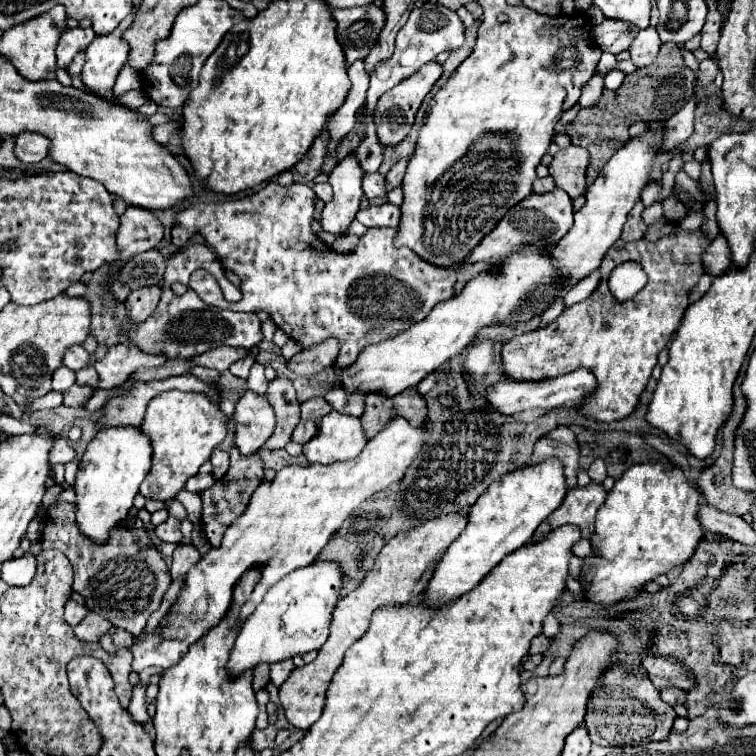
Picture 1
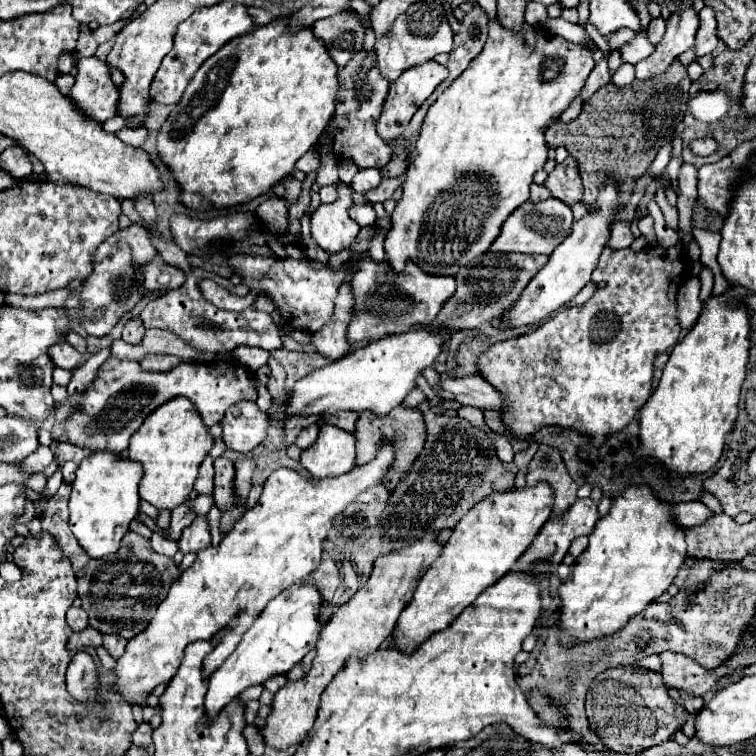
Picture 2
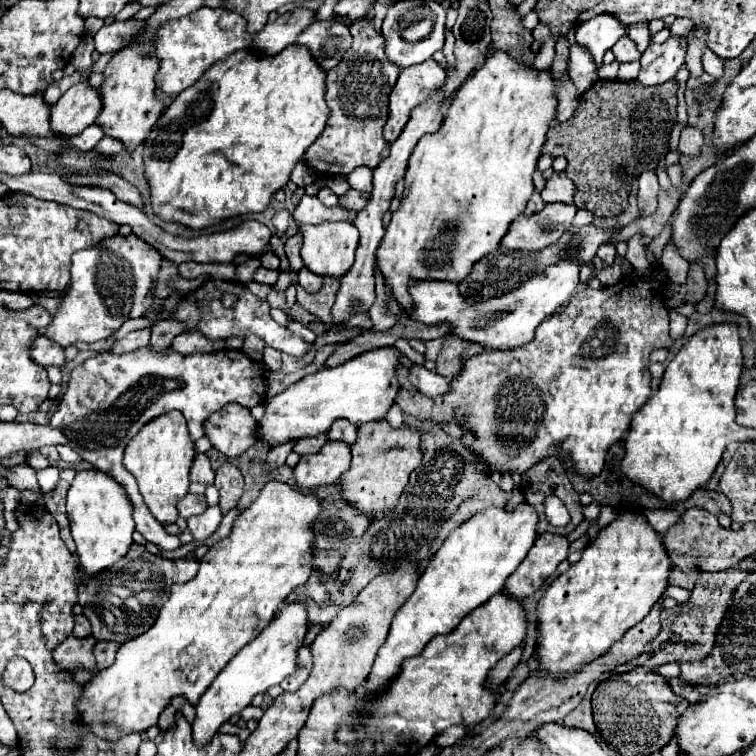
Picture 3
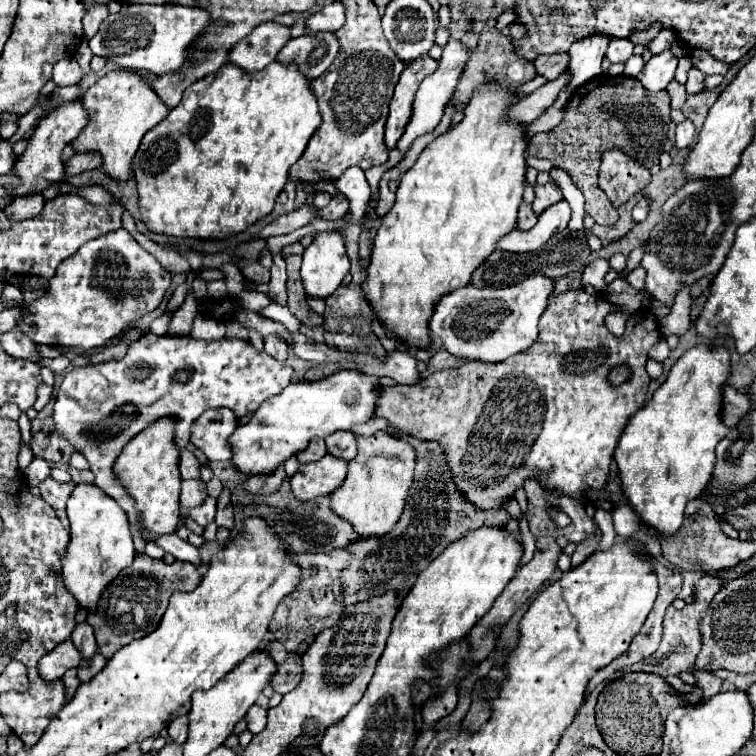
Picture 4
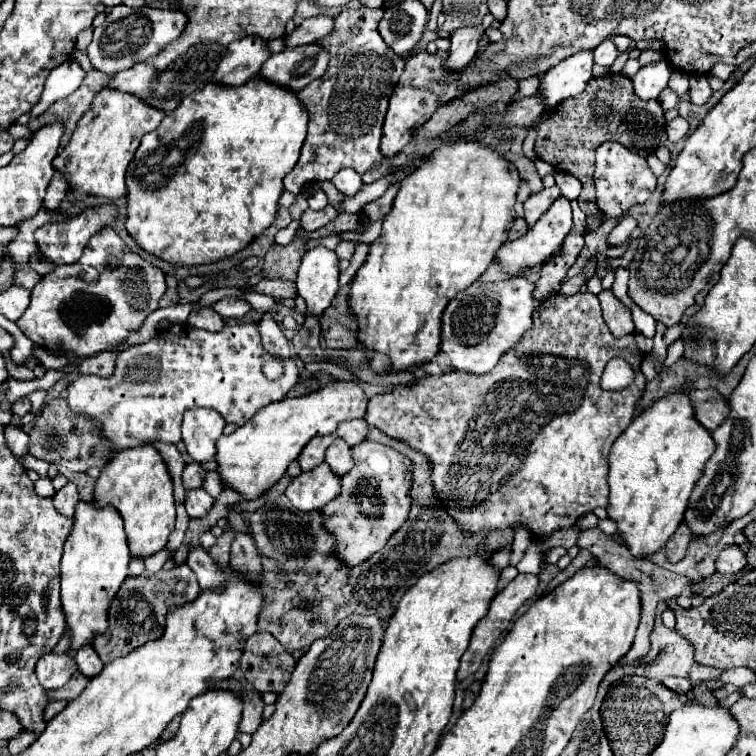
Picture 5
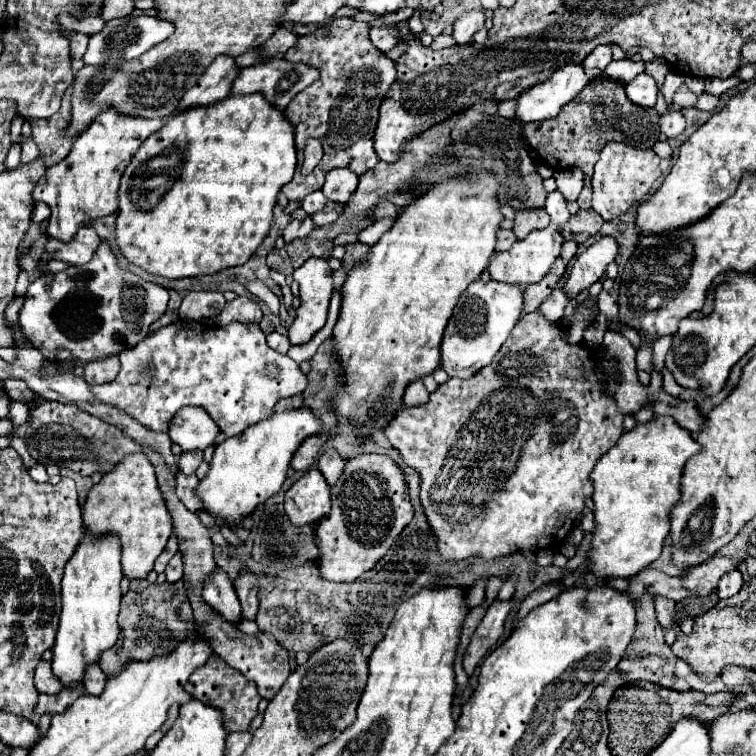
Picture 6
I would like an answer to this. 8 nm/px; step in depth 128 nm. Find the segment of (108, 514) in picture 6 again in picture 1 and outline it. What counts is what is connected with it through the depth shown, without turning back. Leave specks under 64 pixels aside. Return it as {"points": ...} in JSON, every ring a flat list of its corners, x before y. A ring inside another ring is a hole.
{"points":[[168,390,154,396,146,408,142,430,152,440,152,468,140,484,140,494,146,498,158,498,162,502,174,498,190,476,210,458,212,450,226,438,230,420,222,412,220,404,212,402,202,392]]}

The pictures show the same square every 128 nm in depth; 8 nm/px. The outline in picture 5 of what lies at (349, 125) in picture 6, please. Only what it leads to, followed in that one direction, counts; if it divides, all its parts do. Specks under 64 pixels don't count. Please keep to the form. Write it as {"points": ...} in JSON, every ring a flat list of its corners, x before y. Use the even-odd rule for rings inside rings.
{"points":[[366,6,358,10,342,10,334,32,318,40,330,50,332,58,326,74,298,92,298,98,310,110,310,122,300,160,284,178,284,188,292,194,298,194,306,182,332,180,342,168,354,168,358,174,364,174,384,158,380,154,382,122,388,110,388,100,404,70,404,60,392,52,378,34,382,14,382,8]]}

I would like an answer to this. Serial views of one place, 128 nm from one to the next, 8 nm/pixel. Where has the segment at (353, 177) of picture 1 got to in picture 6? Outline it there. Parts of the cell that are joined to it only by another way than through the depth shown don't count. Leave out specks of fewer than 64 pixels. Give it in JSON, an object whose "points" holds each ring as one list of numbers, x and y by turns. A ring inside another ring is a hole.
{"points":[[306,260,294,270,294,280,300,286,300,308,294,324,290,326,288,338,292,344,304,344,326,324,328,304,334,288,328,260]]}

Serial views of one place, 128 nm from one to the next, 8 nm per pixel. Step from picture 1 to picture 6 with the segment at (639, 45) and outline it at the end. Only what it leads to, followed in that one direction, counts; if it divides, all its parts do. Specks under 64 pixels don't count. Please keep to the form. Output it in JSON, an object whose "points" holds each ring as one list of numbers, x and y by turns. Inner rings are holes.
{"points":[[596,46,586,58,584,58,584,68,600,68,604,70,612,62,612,50,610,46]]}

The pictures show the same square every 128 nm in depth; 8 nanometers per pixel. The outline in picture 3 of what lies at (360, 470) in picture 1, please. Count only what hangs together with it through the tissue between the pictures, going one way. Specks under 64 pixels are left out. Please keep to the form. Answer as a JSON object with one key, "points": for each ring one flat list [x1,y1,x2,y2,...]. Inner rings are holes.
{"points":[[270,480,260,496,238,516,230,536,210,548,198,562,198,574,186,584,172,586,170,600,162,606,152,628,142,636,124,642,116,662,110,668,100,670,100,674,86,684,82,702,78,704,82,720,94,726,106,726,94,728,94,732,104,740,118,740,132,730,144,732,154,726,172,696,184,696,190,704,196,704,228,660,262,632,286,596,310,578,314,570,312,522,316,522,316,516,320,516,320,496,314,492,302,492,280,480]]}

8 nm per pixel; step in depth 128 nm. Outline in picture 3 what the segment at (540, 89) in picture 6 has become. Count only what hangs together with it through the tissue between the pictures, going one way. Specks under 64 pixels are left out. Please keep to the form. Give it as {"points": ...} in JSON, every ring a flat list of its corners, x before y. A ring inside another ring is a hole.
{"points":[[600,14,600,16,592,16,590,20,582,22,576,28,576,42,584,44,596,64,602,64,602,56,608,48,612,48,620,36,626,34,624,24,620,24,620,20,616,20,616,16,608,16,608,14]]}

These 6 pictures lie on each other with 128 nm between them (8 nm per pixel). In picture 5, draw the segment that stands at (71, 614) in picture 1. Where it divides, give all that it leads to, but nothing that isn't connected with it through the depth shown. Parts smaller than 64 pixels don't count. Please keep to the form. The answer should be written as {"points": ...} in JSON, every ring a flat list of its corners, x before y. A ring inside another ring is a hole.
{"points":[[86,644,84,648,80,648,74,658,76,658,76,664,78,664,80,672,86,674,86,676,96,676,100,672,100,668,104,668,104,664,98,658,98,654,96,654,92,644]]}

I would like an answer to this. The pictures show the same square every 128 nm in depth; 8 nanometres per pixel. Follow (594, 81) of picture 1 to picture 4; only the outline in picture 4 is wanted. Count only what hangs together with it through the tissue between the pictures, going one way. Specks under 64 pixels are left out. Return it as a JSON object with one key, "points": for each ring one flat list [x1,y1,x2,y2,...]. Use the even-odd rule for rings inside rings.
{"points":[[564,72,564,74,560,74,556,80,552,80,552,82,548,82,546,86,534,90,532,94,524,96,518,104,514,104,514,108,512,108,512,112,510,112,510,114,512,114,512,120,524,122,524,124,536,120,536,118,554,102,554,98,558,96,558,92,560,92,566,84,570,84,570,78,572,78,570,72]]}

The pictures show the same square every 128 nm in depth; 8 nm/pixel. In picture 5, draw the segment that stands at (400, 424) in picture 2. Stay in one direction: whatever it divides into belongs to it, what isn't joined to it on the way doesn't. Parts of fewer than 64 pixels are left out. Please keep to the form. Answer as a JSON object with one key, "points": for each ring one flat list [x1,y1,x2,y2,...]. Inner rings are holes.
{"points":[[364,440,362,444,352,446,352,458,354,458,354,468,342,476,342,492,322,508,324,526,338,540,334,554,342,558,348,566,356,566,362,560,368,560,404,524,410,512,410,484,412,484,412,462,390,446]]}

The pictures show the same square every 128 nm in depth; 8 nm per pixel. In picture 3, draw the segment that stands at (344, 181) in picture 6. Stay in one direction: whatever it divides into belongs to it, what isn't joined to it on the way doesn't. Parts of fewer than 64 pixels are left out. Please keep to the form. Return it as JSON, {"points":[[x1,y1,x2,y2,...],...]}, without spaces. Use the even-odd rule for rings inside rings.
{"points":[[356,168,350,176,348,176,348,182,354,190,360,190,360,192,370,192,372,190,372,170,370,168],[272,290,270,294,268,294,268,298,266,298,268,302,270,302,270,306,272,308,282,308,288,316,290,316,290,308,286,306,286,302,284,302,284,292,276,292,276,290]]}

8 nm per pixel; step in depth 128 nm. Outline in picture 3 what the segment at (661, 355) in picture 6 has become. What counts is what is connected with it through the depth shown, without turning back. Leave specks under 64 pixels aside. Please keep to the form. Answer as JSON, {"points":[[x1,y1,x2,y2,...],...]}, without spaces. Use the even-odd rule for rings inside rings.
{"points":[[668,242,662,258,660,258,662,268,668,272,668,278,676,284,684,284,686,282,686,274,688,274,688,262,682,258,678,246,674,242]]}

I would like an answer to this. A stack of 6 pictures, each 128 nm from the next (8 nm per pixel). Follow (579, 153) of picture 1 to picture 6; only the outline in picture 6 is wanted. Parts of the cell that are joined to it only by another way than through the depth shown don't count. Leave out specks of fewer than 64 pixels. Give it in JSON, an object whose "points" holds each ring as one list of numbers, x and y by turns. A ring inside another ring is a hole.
{"points":[[534,208,534,210,522,210,514,218,514,234,518,238,526,238,532,230,536,228,546,228,550,222,550,216,544,208]]}

